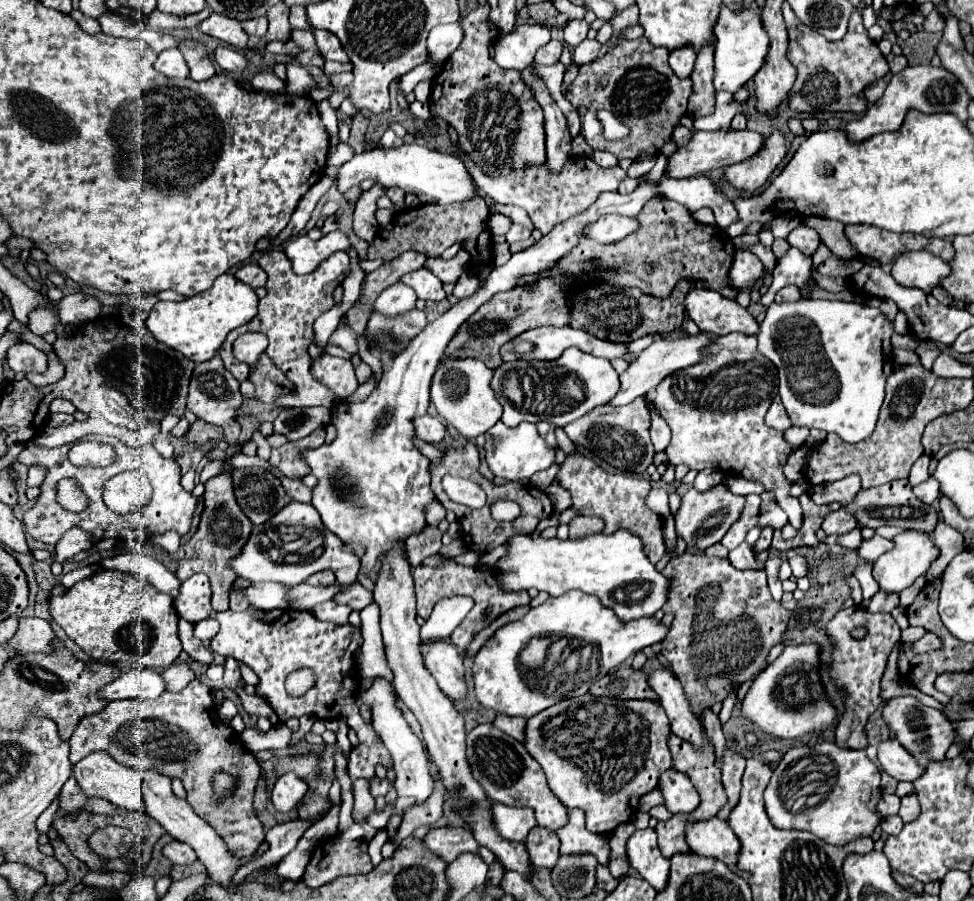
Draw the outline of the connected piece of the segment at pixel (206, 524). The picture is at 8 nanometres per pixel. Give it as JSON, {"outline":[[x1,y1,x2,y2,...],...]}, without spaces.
{"outline":[[219,474,211,480,205,482,205,508,203,508,203,514,201,514,201,524,197,530,207,530,205,532,197,532,193,538,191,538,191,558,183,558,177,562,177,572,175,576,179,580,187,580,189,576,197,574,197,572,203,572,209,576,209,582,211,582,211,605,216,611,227,610,227,604,229,604,229,598,227,598,227,590,229,586,235,582,235,574,229,570,227,562,237,556,245,544,245,540,249,538,251,530,253,530,253,524,251,520,241,512,241,508,237,506,235,502,235,496,233,496,233,482,231,482,231,476,229,474]]}

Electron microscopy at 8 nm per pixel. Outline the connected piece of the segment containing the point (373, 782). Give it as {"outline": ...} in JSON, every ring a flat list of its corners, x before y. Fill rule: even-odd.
{"outline":[[373,776,373,778,369,778,369,788,371,788,371,796,379,798,379,796,385,796,393,788,393,782,389,778]]}

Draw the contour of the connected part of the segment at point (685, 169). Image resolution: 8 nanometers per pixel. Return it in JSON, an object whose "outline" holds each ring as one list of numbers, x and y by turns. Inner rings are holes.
{"outline":[[715,130,715,132,697,132,685,148,679,148,667,164,669,178,691,178,697,174,705,174,715,168,727,168,729,164,739,164,749,160,763,148,765,136,753,130]]}

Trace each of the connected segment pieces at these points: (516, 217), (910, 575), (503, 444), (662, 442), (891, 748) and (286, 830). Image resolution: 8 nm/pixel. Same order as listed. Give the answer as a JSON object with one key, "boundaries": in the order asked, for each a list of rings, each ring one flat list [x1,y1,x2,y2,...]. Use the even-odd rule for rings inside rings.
{"boundaries":[[[495,204,495,206,491,208,491,212,501,212,501,214,509,216,513,222,517,222,517,224,529,228,529,230,534,229,531,219,521,210,521,208,515,208,515,206,499,206,499,204]],[[903,532,893,540,895,548,879,556,873,564,873,578,879,584,879,590,887,594,899,594,909,588,919,574,927,572,933,556,939,556,931,536,925,532]],[[501,420,495,422,495,426,485,432,483,450,485,450,485,460,491,468,491,472,499,478,505,478,505,480,531,478,535,472,549,468,555,460,555,448,549,448,545,444,545,440,537,434,535,424,529,424,529,422,523,422,515,428,503,424]],[[651,404,651,440,655,450,665,450,671,438,671,430,667,426,667,422,661,418,659,410,655,408,655,404]],[[887,738,887,740,879,742,877,760,879,760,881,768,895,780,913,782,915,778,919,778,925,772,917,764,917,760,895,738]],[[287,820,287,822,281,822,277,826,273,826,265,838,269,842,269,850,261,856,261,858,255,858,253,862,249,862,247,866,239,868,237,874,235,874,235,880,233,882,241,882,247,874,251,874,253,870,261,868,261,866,267,866,267,864,277,864,283,856,287,856,295,846,297,846,297,840,303,836,303,832,312,826,314,822,305,822,305,820]]]}

